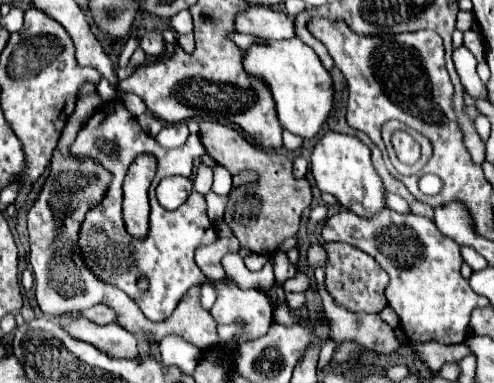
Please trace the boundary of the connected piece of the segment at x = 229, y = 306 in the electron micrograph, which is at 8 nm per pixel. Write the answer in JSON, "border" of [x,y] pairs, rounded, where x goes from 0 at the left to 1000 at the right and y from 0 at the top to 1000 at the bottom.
{"border":[[[455,723],[439,747],[439,789],[427,804],[427,822],[439,846],[472,846],[488,836],[496,867],[480,877],[484,893],[516,888],[540,872],[553,841],[553,809],[545,778],[532,757],[488,757],[472,742],[460,742]]]}

